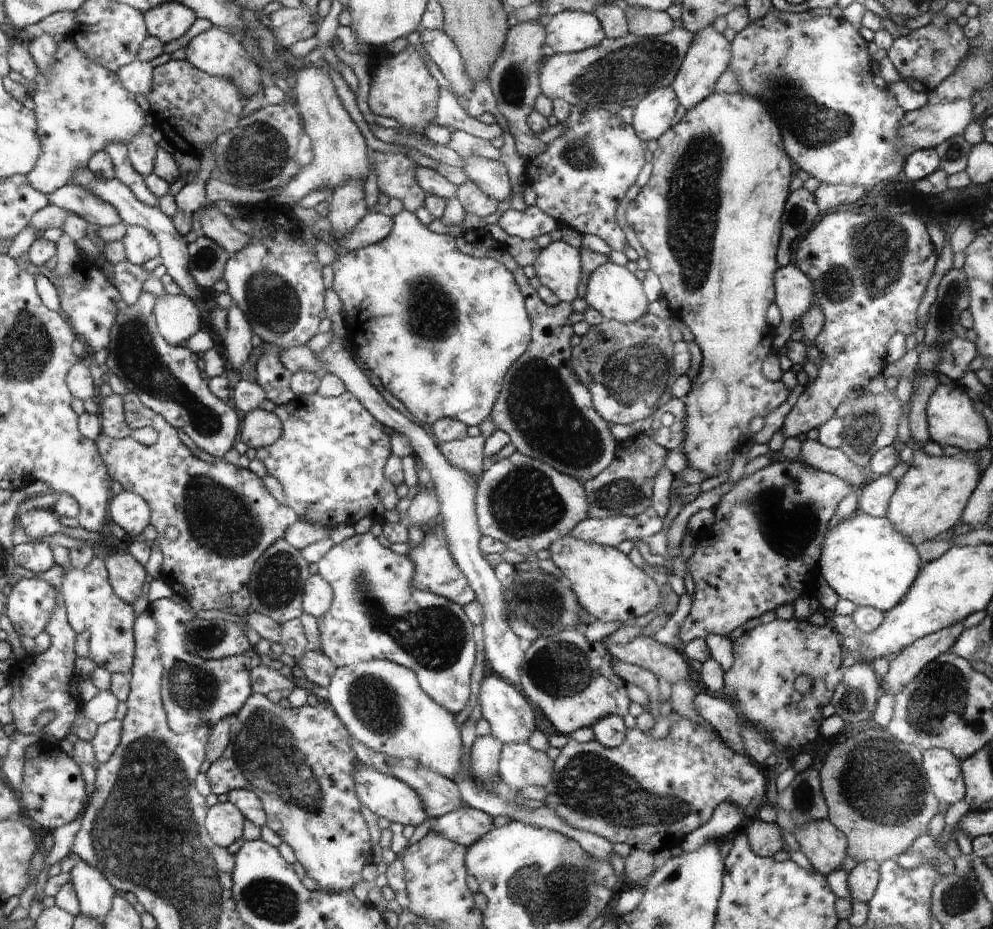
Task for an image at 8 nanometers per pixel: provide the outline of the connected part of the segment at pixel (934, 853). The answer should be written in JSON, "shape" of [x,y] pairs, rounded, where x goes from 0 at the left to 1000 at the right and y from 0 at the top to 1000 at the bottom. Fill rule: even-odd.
{"shape":[[[935,898],[922,902],[914,912],[914,915],[911,915],[900,925],[908,935],[922,934],[925,931],[937,929],[946,936],[947,943],[962,940],[960,925],[953,917],[946,914],[943,904]]]}

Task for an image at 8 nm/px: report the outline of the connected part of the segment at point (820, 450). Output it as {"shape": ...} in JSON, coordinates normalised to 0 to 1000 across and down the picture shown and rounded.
{"shape":[[[808,470],[804,495],[818,504],[841,510],[865,527],[873,521],[869,505],[860,499],[845,482],[837,483],[827,476]]]}

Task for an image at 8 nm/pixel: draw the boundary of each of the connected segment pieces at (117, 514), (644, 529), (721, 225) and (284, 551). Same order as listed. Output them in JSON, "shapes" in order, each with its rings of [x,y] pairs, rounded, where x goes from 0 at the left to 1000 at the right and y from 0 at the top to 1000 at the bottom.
{"shapes":[[[[126,526],[115,533],[111,543],[111,558],[126,571],[128,579],[139,579],[139,575],[151,564],[149,555],[153,555],[153,552],[149,544],[144,534]]],[[[653,546],[640,555],[617,555],[611,559],[601,559],[594,555],[585,560],[574,577],[583,580],[622,590],[628,581],[655,582],[661,584],[661,576],[667,573],[668,558],[661,552],[659,546]]],[[[720,97],[713,107],[707,108],[701,115],[693,117],[689,126],[674,138],[665,150],[662,151],[663,159],[658,164],[656,175],[658,182],[655,194],[645,203],[645,207],[635,215],[630,224],[630,237],[641,252],[642,260],[651,269],[656,290],[663,296],[668,321],[672,324],[678,336],[687,342],[695,353],[699,368],[703,370],[707,380],[705,400],[696,410],[695,422],[689,428],[690,435],[690,460],[687,473],[687,484],[691,491],[692,502],[705,506],[713,515],[723,512],[726,508],[735,508],[739,504],[739,491],[747,487],[752,478],[760,476],[759,452],[763,448],[772,449],[782,441],[794,428],[795,420],[787,410],[775,410],[768,400],[769,390],[775,383],[778,374],[779,360],[773,360],[773,346],[771,335],[779,325],[779,292],[782,291],[781,267],[785,258],[785,235],[790,228],[792,213],[796,209],[794,198],[798,196],[798,174],[790,161],[785,140],[781,138],[779,129],[773,125],[768,112],[757,104],[743,100],[728,100]]],[[[286,578],[273,586],[256,606],[250,628],[252,636],[252,656],[262,661],[272,663],[285,673],[291,667],[301,665],[305,660],[305,639],[310,621],[311,607],[306,603],[303,592],[290,586]]]]}

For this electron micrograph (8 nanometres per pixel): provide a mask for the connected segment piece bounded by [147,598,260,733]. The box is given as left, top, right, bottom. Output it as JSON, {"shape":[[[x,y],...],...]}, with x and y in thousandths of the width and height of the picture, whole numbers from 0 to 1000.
{"shape":[[[159,645],[150,649],[148,659],[160,676],[157,687],[165,719],[162,750],[174,787],[186,789],[207,783],[212,788],[224,774],[235,773],[255,746],[254,721],[262,716],[262,699],[254,696],[241,705],[206,709],[191,698],[188,681],[194,676],[194,667],[199,665],[189,649],[185,652],[173,645]]]}

